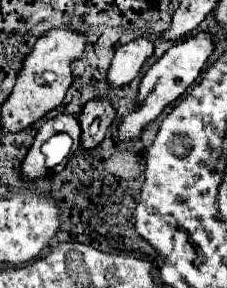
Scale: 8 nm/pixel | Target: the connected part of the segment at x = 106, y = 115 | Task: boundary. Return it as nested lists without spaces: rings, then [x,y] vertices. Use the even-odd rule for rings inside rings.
[[[98,97],[88,101],[78,117],[82,127],[82,147],[84,149],[96,147],[104,139],[106,129],[112,125],[114,117],[116,117],[116,109],[108,99]]]

